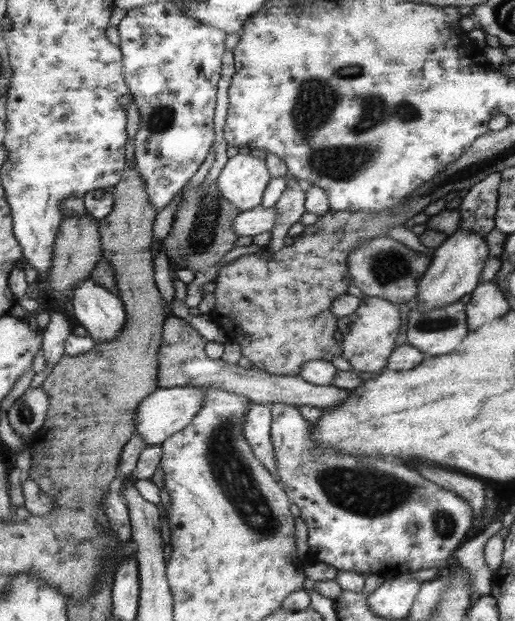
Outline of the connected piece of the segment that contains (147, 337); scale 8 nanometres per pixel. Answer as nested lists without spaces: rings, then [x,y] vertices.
[[[135,167],[126,168],[122,179],[114,185],[111,193],[113,206],[111,211],[96,221],[100,232],[100,246],[103,258],[112,267],[115,274],[117,295],[124,304],[126,321],[122,331],[116,339],[105,341],[94,346],[87,353],[77,356],[63,354],[53,366],[49,377],[42,385],[50,397],[48,418],[44,428],[49,429],[49,435],[35,435],[39,445],[32,445],[34,466],[30,469],[29,477],[35,479],[40,488],[52,497],[56,507],[52,509],[80,509],[91,514],[102,526],[107,526],[105,514],[100,503],[102,495],[106,494],[108,485],[116,480],[116,472],[120,463],[124,445],[128,443],[136,431],[136,416],[140,401],[153,393],[158,384],[158,349],[160,349],[161,327],[164,327],[165,313],[163,313],[163,299],[157,293],[153,283],[153,257],[149,253],[151,245],[151,225],[155,217],[155,208],[149,203],[148,193],[145,191],[144,180],[137,174]]]

